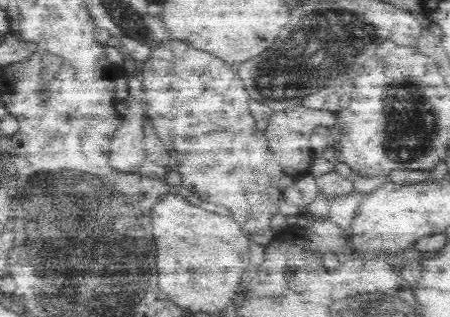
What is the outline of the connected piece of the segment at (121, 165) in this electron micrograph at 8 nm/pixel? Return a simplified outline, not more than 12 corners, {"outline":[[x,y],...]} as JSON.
{"outline":[[130,99],[108,152],[110,170],[140,174],[143,101]]}

